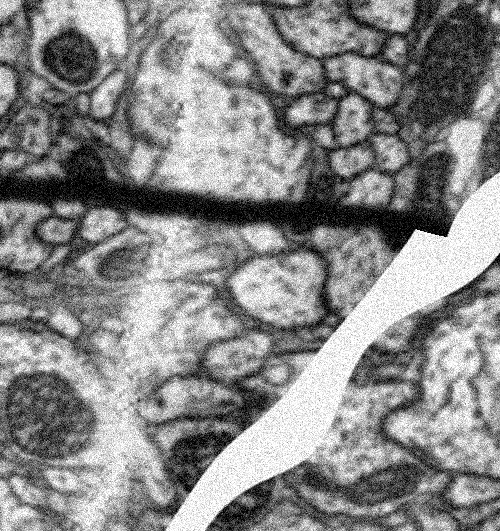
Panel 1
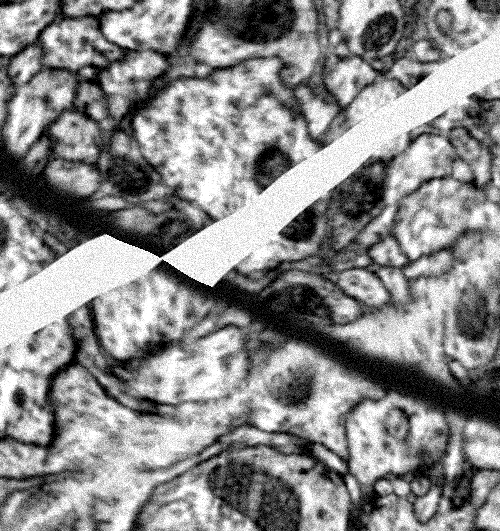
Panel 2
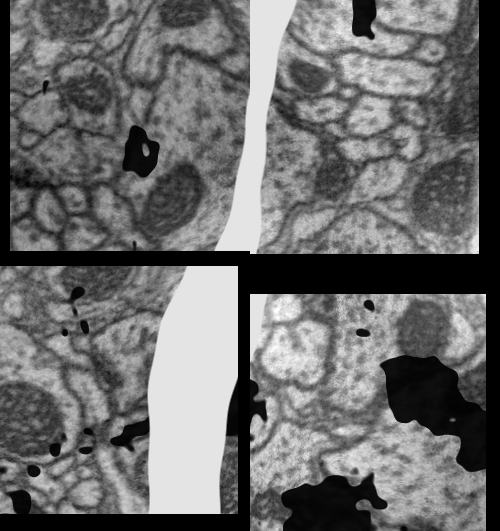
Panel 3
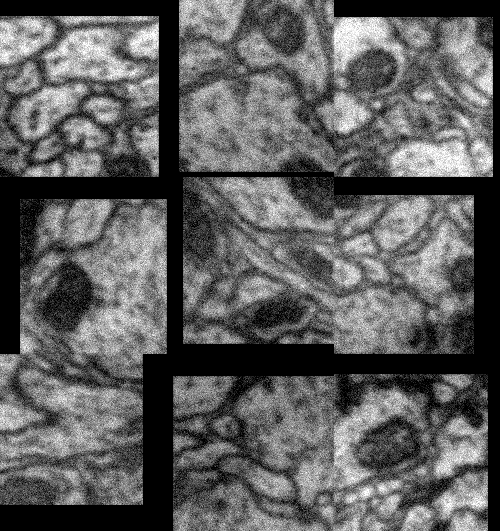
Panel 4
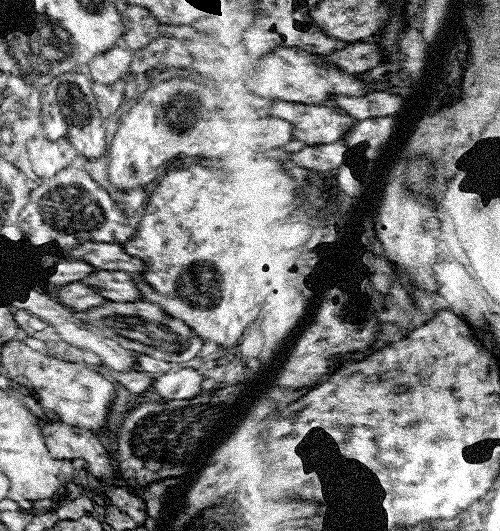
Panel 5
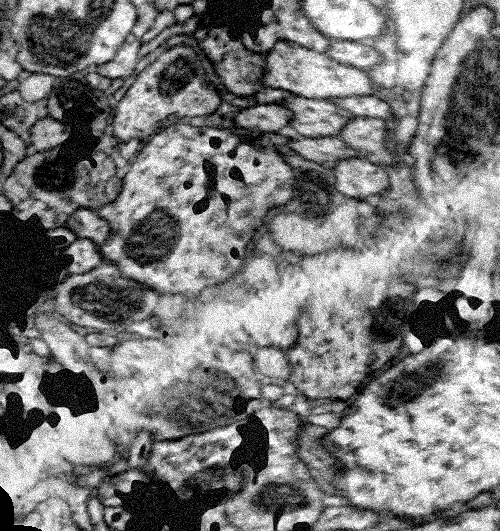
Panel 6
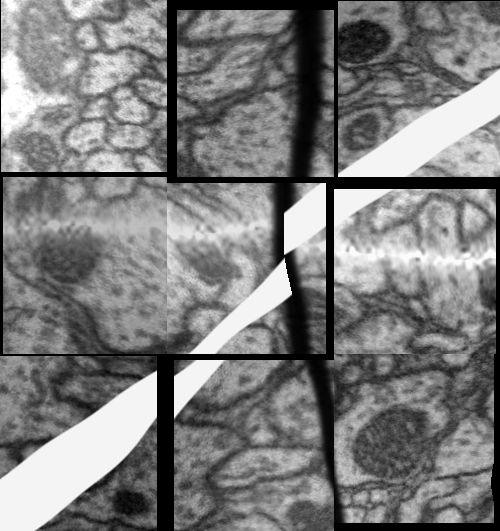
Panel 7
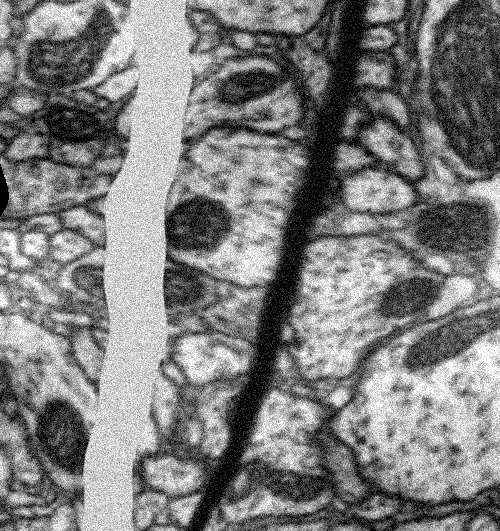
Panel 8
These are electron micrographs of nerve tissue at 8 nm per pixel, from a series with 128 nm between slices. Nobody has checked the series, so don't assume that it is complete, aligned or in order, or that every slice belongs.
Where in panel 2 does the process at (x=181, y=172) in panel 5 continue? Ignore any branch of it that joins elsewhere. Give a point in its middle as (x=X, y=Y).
(x=226, y=143)

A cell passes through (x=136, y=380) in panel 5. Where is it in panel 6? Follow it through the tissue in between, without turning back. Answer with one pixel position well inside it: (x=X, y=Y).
(x=102, y=356)

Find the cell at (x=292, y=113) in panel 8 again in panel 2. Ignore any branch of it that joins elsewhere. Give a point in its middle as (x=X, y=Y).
(x=268, y=21)

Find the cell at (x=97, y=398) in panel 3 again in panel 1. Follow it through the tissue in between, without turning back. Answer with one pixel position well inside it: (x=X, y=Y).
(x=144, y=457)

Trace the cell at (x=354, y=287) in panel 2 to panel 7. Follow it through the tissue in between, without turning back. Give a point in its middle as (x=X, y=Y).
(x=365, y=276)

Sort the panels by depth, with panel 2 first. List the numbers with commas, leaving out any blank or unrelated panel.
2, 4, 7, 1, 3, 8, 6, 5

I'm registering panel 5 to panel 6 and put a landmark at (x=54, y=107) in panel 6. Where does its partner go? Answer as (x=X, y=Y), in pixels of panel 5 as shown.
(x=57, y=127)

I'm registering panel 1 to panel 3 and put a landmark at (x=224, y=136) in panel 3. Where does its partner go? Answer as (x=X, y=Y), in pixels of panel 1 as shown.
(x=215, y=166)

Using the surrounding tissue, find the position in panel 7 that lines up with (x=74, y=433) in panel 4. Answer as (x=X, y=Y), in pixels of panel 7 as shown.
(x=105, y=487)

